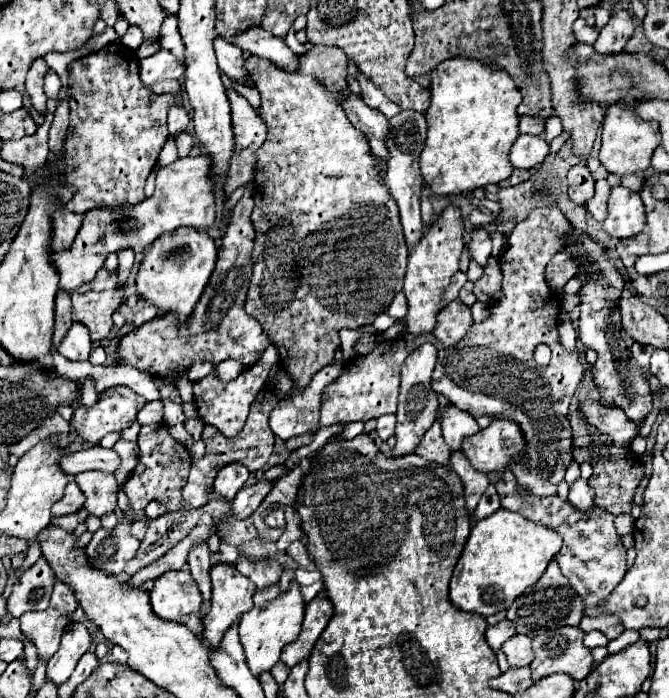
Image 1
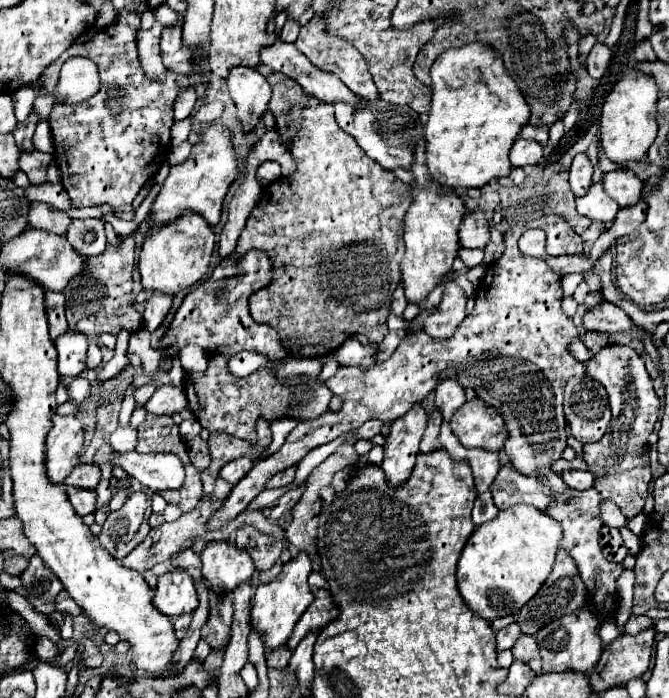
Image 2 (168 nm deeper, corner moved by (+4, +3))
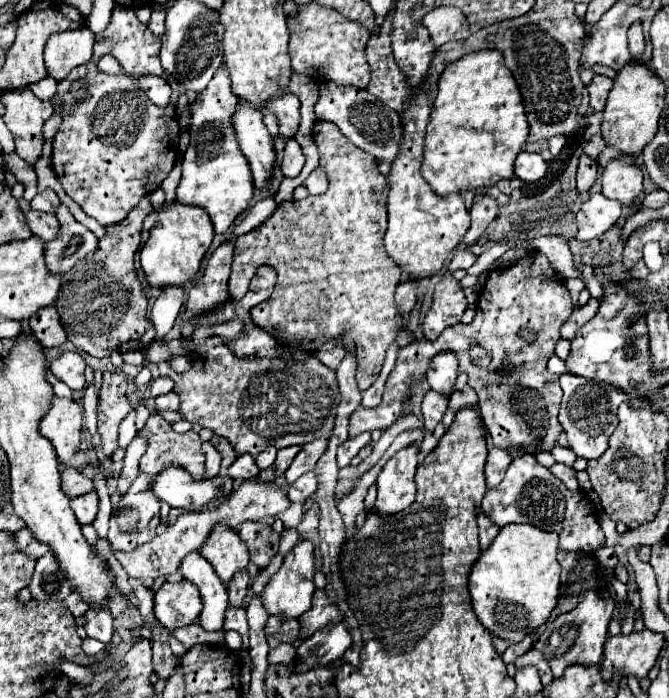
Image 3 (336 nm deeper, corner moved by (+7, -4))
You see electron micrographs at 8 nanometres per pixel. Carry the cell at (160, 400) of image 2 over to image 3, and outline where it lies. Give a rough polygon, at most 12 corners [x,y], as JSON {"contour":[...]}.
{"contour":[[175,392],[157,396],[157,410],[177,410]]}

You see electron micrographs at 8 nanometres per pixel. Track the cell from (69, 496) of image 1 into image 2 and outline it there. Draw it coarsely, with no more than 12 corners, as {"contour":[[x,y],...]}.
{"contour":[[66,487],[68,499],[78,515],[94,513],[96,493]]}

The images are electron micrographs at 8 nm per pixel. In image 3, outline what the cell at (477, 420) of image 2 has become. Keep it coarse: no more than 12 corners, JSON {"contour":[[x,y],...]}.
{"contour":[[469,386],[449,396],[449,408],[443,416],[449,428],[461,408],[477,406],[477,396]]}

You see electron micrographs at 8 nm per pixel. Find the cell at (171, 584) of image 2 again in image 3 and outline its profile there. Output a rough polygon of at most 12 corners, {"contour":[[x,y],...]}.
{"contour":[[165,582],[155,618],[167,630],[189,626],[203,610],[195,584]]}

